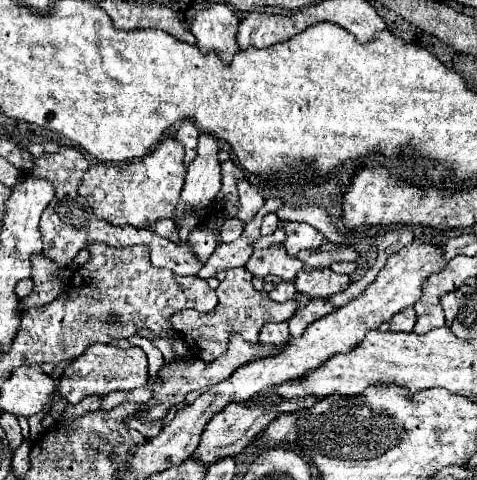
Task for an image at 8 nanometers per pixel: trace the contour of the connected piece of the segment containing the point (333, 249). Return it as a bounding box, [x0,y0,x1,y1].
[298,242,358,270]

